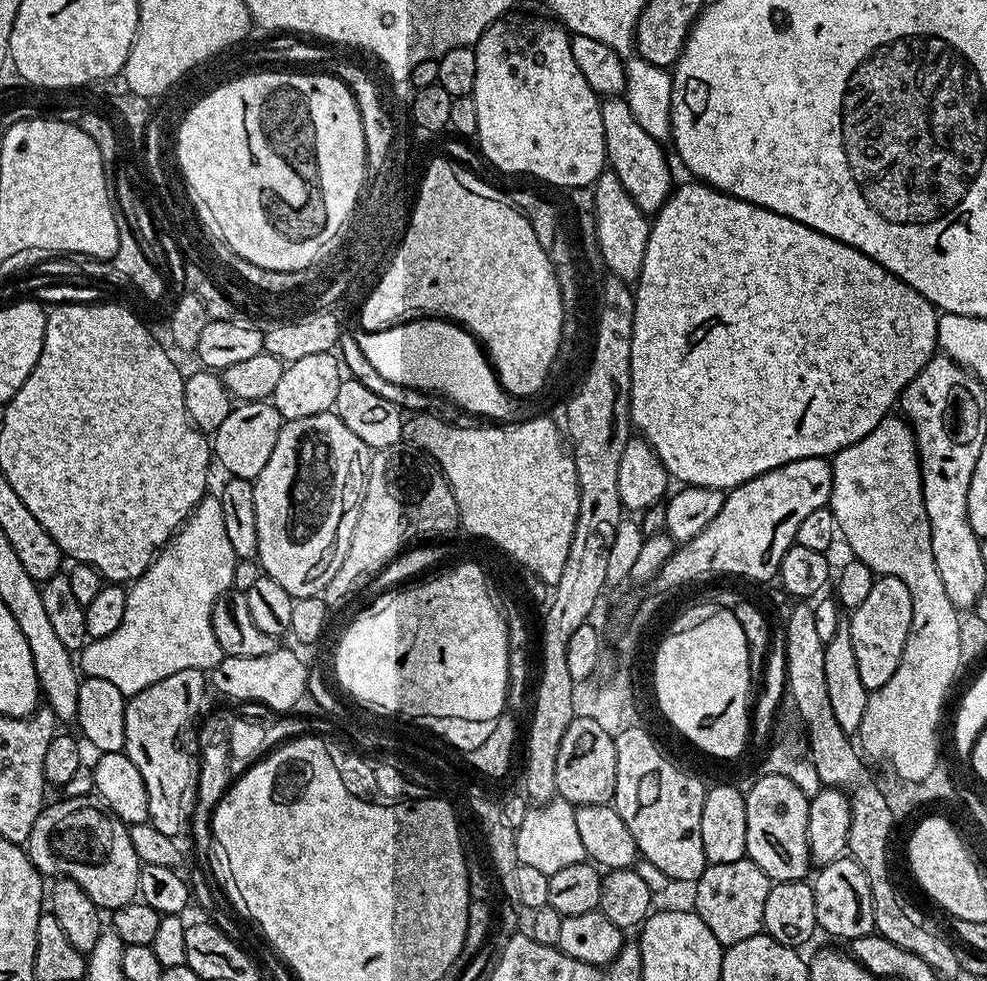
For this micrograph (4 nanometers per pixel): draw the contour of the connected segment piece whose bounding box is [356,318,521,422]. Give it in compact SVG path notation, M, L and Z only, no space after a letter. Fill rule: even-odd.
M424 318L422 322L410 320L384 328L382 331L357 333L358 344L363 354L374 365L374 370L387 378L390 382L408 385L420 391L432 394L444 394L454 403L472 414L480 414L488 418L496 418L498 422L512 422L521 415L521 401L510 392L505 392L499 383L499 377L488 360L483 347L474 336L461 325L438 318Z

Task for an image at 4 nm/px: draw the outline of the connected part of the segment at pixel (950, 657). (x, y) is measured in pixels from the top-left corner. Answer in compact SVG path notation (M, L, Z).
M889 414L857 444L846 446L843 451L831 457L830 463L832 493L827 507L832 509L839 535L848 543L851 555L872 569L873 573L893 576L906 582L912 603L912 621L902 658L898 662L898 670L894 670L894 678L890 678L886 686L869 695L866 714L862 714L858 744L865 757L885 760L897 772L895 775L899 779L924 780L938 768L936 759L940 756L940 736L936 731L940 728L944 699L960 672L964 651L960 641L961 613L954 602L950 602L946 590L940 585L938 566L934 566L930 530L922 498L920 454L916 450L916 438L907 419Z

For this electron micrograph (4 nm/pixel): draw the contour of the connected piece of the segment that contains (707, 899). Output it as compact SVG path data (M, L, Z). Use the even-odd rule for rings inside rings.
M747 858L738 862L709 864L699 880L695 881L697 916L710 926L710 934L718 938L721 946L737 944L745 938L754 938L764 932L764 915L766 914L766 894L770 894L773 881L754 861Z

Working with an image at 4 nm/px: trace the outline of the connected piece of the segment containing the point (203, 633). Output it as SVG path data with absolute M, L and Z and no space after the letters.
M206 494L200 499L191 516L176 531L176 535L157 552L152 565L137 580L131 581L130 587L127 589L126 614L122 614L122 623L118 625L118 630L114 630L114 634L106 634L106 638L89 639L88 643L84 645L78 656L79 671L85 677L106 678L106 682L111 682L114 686L118 686L118 690L122 690L122 694L127 698L146 690L146 686L154 686L154 682L158 682L162 678L170 678L170 674L178 674L178 670L194 670L195 668L211 670L215 668L224 659L225 655L214 638L212 607L220 595L232 588L237 559L238 557L234 554L234 546L230 546L230 537L226 535L226 522L222 519L222 502L219 495Z

